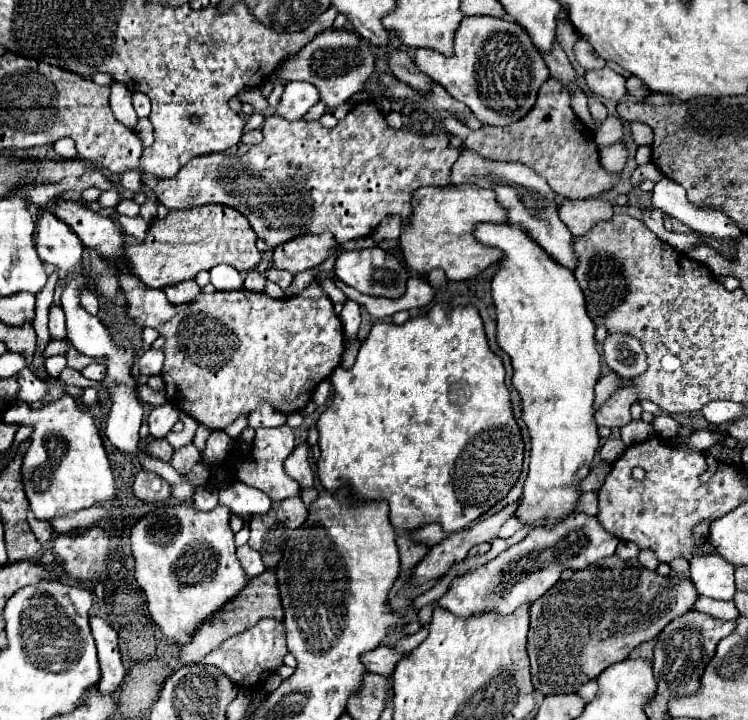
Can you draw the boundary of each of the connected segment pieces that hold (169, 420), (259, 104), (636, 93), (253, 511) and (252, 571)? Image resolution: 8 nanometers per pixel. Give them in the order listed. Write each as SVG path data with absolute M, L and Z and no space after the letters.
M165 403L165 405L161 405L161 407L155 407L155 409L149 413L149 417L147 417L151 437L155 437L155 439L165 437L165 435L171 431L171 427L179 421L179 413L181 413L181 411L175 409L171 403Z
M245 89L241 95L239 95L241 101L247 101L255 107L255 111L263 111L267 107L267 99L261 95L259 89Z
M629 77L627 83L625 83L625 87L627 87L627 93L629 93L631 97L635 97L635 99L645 99L645 97L649 95L649 89L647 89L647 87L643 85L643 81L637 79L637 77Z
M227 483L219 491L219 503L229 507L235 515L251 517L251 515L265 515L271 509L271 497L259 489L251 489L243 483Z
M241 545L237 549L237 557L239 557L239 561L241 561L241 565L243 565L243 569L245 569L245 573L249 577L257 577L257 575L261 575L265 571L265 565L261 561L261 555L253 547Z

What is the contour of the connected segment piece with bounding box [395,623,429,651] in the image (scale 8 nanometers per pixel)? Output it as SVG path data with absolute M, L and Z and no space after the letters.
M427 623L425 627L421 627L415 635L407 635L407 637L403 637L395 647L399 647L401 651L411 651L411 649L419 647L421 639L423 639L423 637L427 637L427 627L429 627L429 623Z

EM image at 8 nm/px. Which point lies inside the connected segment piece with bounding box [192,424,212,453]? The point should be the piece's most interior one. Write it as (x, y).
(202, 433)

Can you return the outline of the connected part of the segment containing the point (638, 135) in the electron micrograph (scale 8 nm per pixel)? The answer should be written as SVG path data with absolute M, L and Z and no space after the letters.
M633 121L633 123L629 123L629 127L631 127L631 137L633 137L635 145L651 145L653 131L651 131L649 125Z

